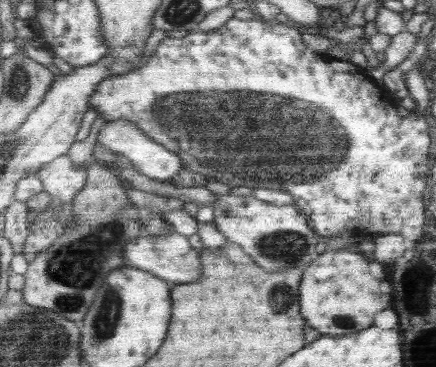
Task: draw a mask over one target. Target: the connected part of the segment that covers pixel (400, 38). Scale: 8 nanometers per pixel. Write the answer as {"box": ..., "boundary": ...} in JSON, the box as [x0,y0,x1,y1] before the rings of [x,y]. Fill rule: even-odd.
{"box":[370,32,418,86],"boundary":[[[402,32],[390,37],[390,43],[386,49],[386,59],[375,67],[370,67],[370,79],[374,79],[379,86],[384,86],[383,76],[386,72],[399,65],[412,53],[416,46],[418,35],[411,32]]]}

